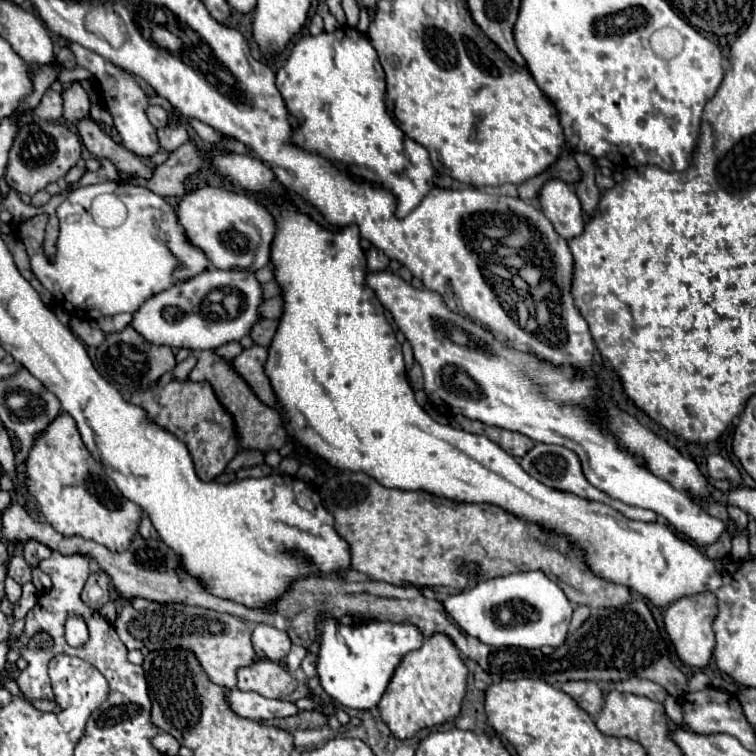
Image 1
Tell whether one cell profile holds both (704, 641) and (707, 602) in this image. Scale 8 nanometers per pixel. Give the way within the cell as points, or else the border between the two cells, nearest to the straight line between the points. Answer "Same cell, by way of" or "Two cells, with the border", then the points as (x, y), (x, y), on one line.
Same cell, by way of (698, 636)

